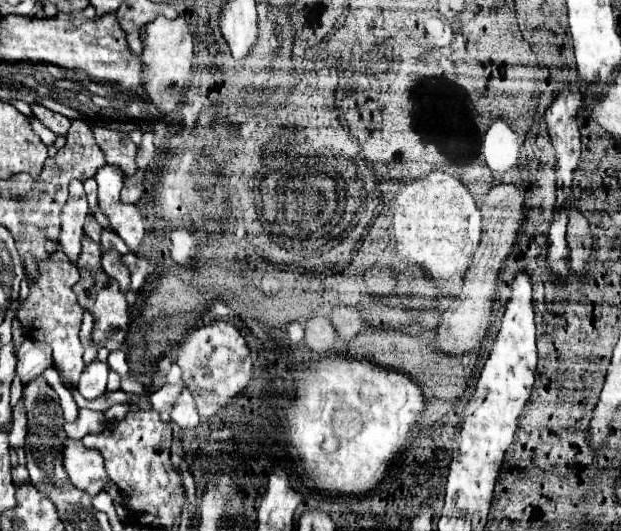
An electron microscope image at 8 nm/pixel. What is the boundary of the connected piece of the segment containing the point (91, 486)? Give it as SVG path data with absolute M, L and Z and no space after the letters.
M66 439L62 445L62 463L68 479L80 491L94 497L104 489L108 475L104 471L100 451L84 447L82 441Z

